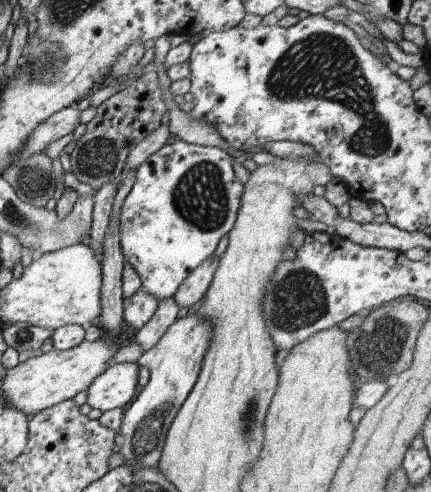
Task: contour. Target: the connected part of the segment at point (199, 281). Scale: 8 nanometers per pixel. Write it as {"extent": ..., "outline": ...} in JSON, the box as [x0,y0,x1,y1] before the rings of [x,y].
{"extent":[175,258,217,309],"outline":[[[213,258],[207,259],[199,268],[196,268],[178,288],[175,293],[176,305],[181,308],[190,309],[198,301],[202,300],[210,287],[214,277],[217,263]]]}

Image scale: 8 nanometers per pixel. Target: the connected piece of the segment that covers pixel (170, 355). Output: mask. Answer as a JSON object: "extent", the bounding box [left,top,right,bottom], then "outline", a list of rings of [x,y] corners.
{"extent":[117,313,212,470],"outline":[[[197,313],[177,319],[165,331],[159,344],[138,360],[138,366],[148,368],[150,379],[124,412],[118,431],[117,442],[126,466],[141,470],[143,466],[154,469],[159,465],[172,422],[197,382],[205,353],[211,342],[212,328],[209,321],[200,319]]]}

